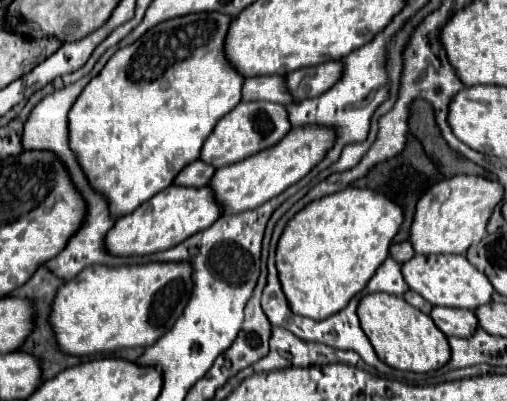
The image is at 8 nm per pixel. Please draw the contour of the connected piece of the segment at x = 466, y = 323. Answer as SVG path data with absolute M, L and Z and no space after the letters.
M433 308L429 314L435 322L435 326L445 334L445 336L457 336L457 338L467 338L477 330L477 318L471 310L463 308Z

